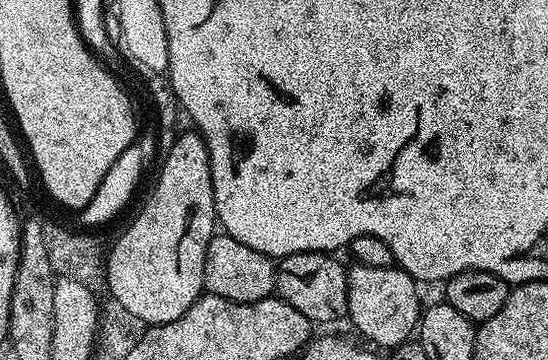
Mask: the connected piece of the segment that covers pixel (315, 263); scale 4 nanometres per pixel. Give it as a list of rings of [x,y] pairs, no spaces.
[[[303,252],[283,257],[276,264],[275,295],[284,300],[298,314],[306,314],[313,325],[328,324],[331,320],[344,320],[348,311],[348,268],[327,252]]]

